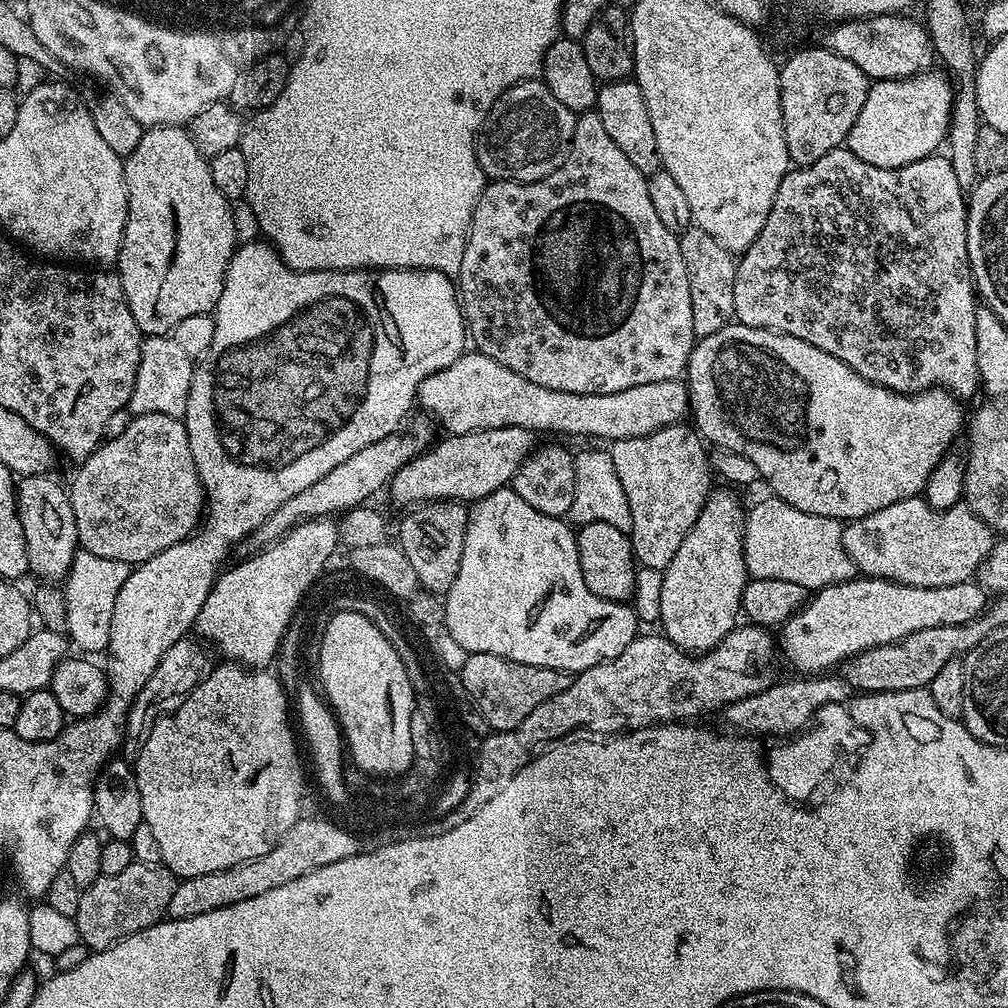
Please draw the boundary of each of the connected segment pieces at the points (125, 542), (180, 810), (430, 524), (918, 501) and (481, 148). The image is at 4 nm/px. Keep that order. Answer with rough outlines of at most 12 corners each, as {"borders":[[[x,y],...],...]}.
{"borders":[[[133,416],[67,485],[81,549],[131,566],[192,535],[183,419]],[[220,662],[134,758],[178,878],[301,819],[284,685]],[[469,505],[405,511],[398,543],[423,591],[454,586]],[[911,496],[844,524],[857,573],[971,581],[994,533],[961,502]],[[539,79],[492,104],[489,181],[534,182],[568,157],[577,113]]]}

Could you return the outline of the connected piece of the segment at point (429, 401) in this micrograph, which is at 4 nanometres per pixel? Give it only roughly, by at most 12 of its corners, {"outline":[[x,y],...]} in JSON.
{"outline":[[475,350],[420,384],[454,436],[638,438],[690,412],[683,379],[546,390]]}

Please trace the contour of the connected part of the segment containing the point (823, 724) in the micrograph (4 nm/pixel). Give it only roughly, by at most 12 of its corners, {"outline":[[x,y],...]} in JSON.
{"outline":[[836,700],[820,706],[798,742],[782,744],[768,775],[796,802],[833,768],[838,750],[871,736]]}

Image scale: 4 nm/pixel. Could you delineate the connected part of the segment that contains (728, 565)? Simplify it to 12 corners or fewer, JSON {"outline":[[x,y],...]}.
{"outline":[[710,492],[670,566],[659,623],[689,654],[737,627],[746,510]]}

